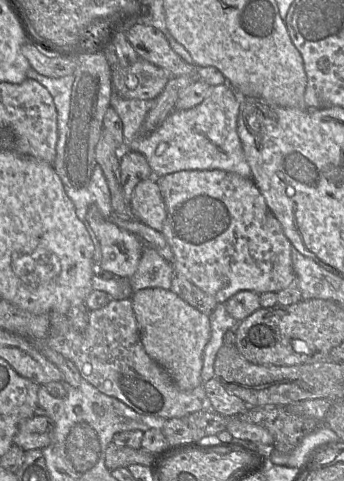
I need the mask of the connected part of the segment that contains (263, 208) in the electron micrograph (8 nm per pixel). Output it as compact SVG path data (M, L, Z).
M182 170L155 178L161 190L165 206L166 219L162 230L160 231L173 252L171 263L174 273L183 275L190 282L200 288L202 291L210 294L218 303L224 303L240 291L253 291L258 294L266 292L279 292L286 289L294 280L295 272L291 256L291 242L285 235L280 222L270 211L264 196L255 184L252 178L242 177L238 174L225 170Z

